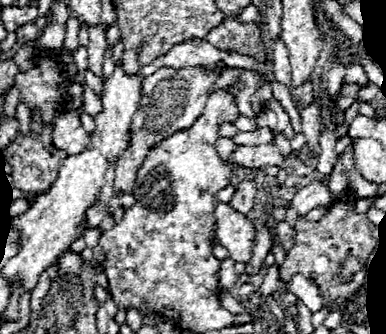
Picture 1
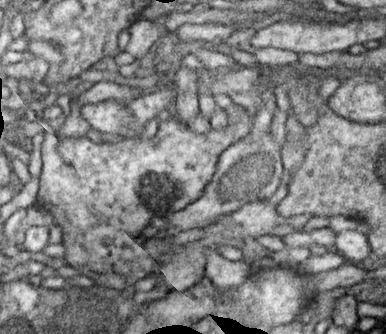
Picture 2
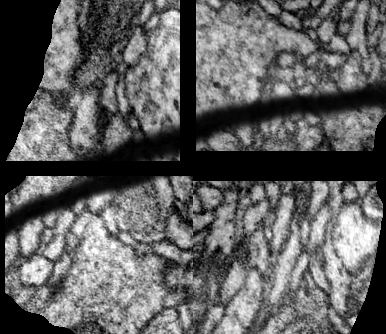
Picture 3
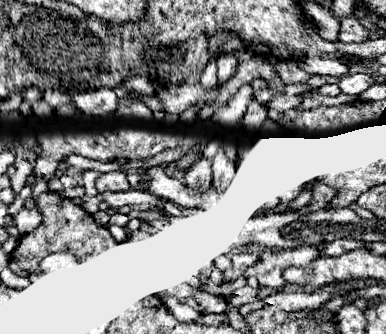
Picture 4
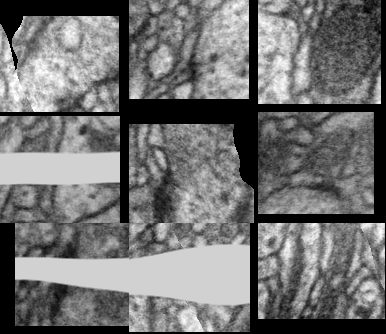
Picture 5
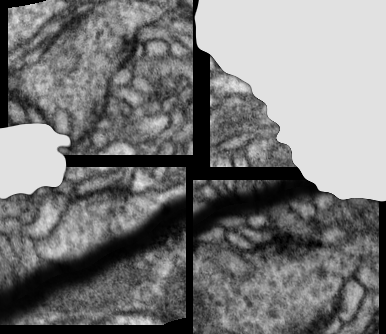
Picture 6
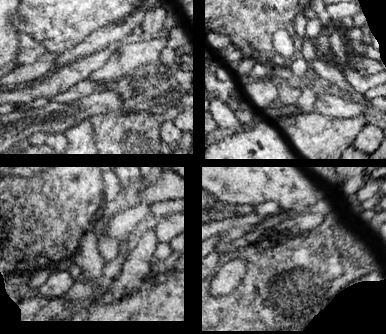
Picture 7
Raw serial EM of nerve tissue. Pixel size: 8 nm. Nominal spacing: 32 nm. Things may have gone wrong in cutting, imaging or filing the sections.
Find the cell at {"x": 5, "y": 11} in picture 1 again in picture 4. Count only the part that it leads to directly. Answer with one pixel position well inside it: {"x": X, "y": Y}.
{"x": 353, "y": 32}

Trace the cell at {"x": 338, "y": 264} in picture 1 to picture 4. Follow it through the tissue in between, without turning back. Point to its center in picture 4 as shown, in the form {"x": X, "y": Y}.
{"x": 138, "y": 323}

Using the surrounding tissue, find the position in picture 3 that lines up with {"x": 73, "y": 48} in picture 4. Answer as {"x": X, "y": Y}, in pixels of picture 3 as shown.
{"x": 110, "y": 22}

